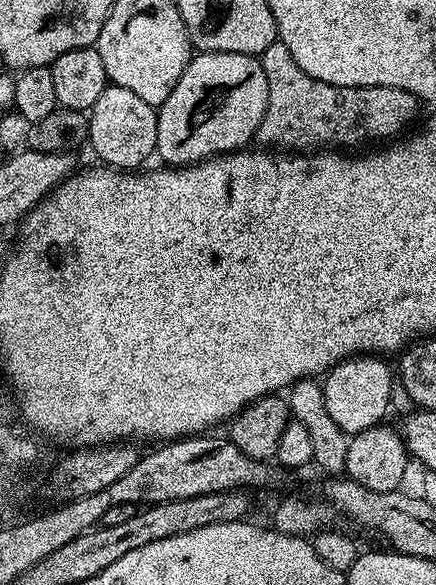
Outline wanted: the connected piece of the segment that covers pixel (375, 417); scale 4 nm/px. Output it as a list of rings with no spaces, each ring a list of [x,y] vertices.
[[[354,356],[345,359],[324,375],[323,400],[327,400],[327,412],[331,415],[331,420],[335,420],[339,428],[343,428],[345,434],[352,436],[378,425],[384,419],[381,417],[388,412],[389,397],[393,394],[393,386],[395,390],[395,374],[394,371],[393,374],[389,371],[389,366],[385,362],[388,361],[381,356]]]

